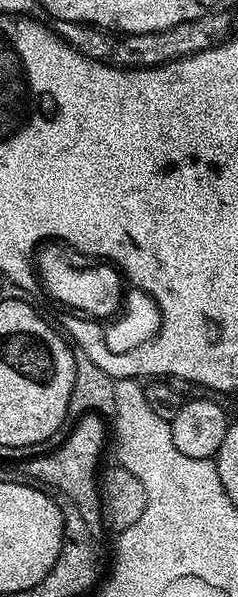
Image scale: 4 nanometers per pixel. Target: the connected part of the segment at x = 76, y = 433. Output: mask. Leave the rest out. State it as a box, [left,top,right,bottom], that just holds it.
[23,413,110,532]

